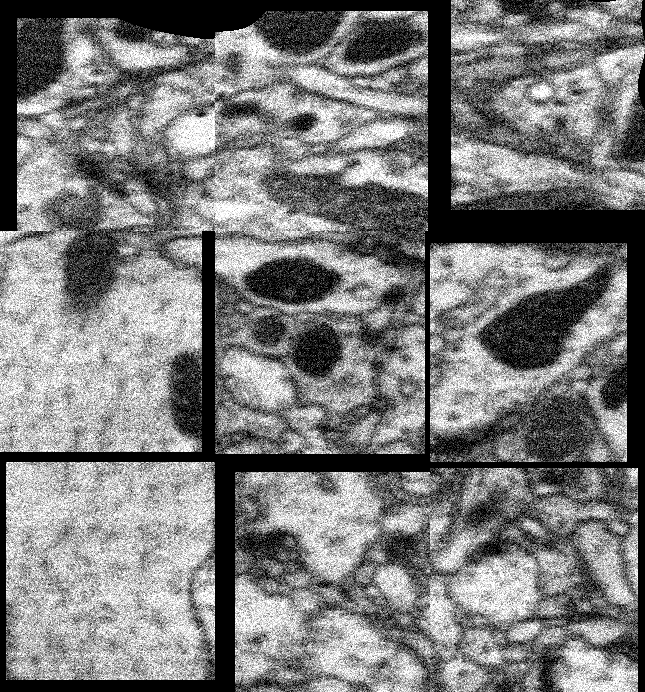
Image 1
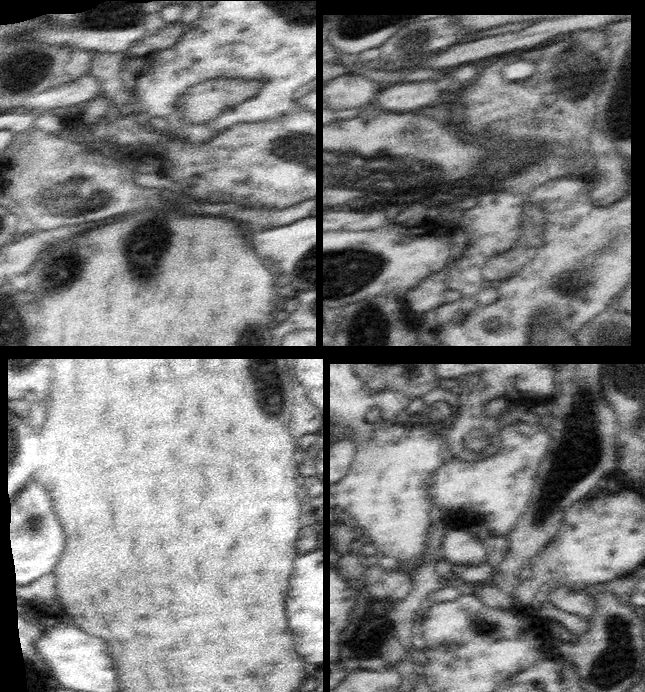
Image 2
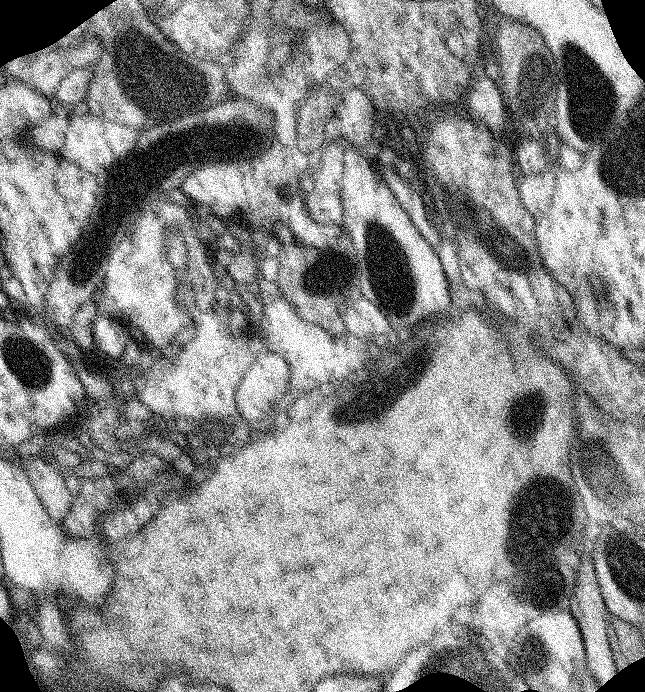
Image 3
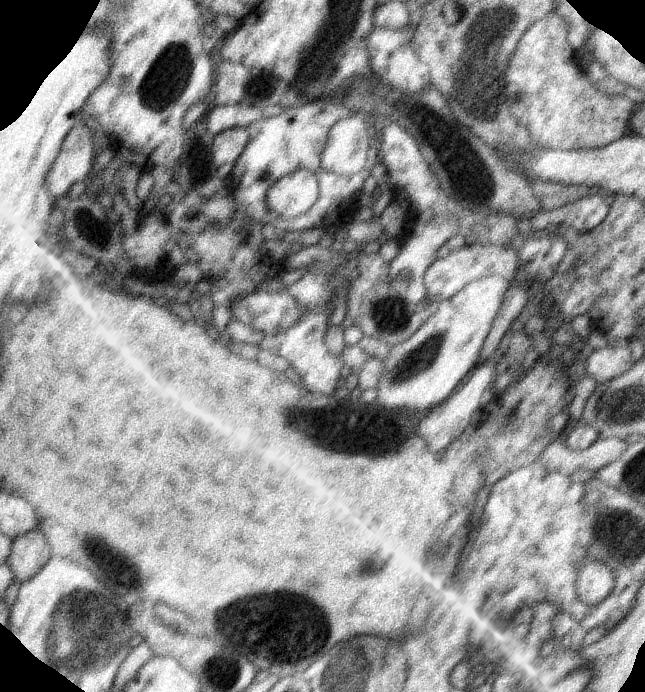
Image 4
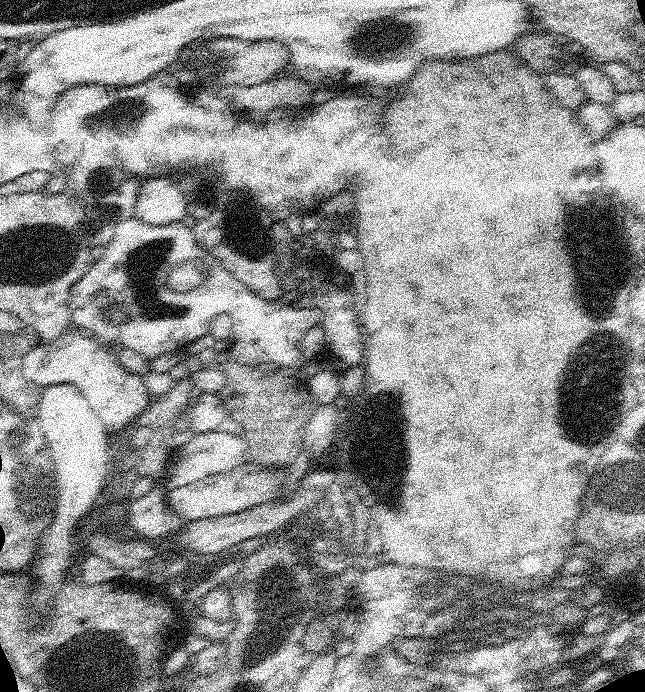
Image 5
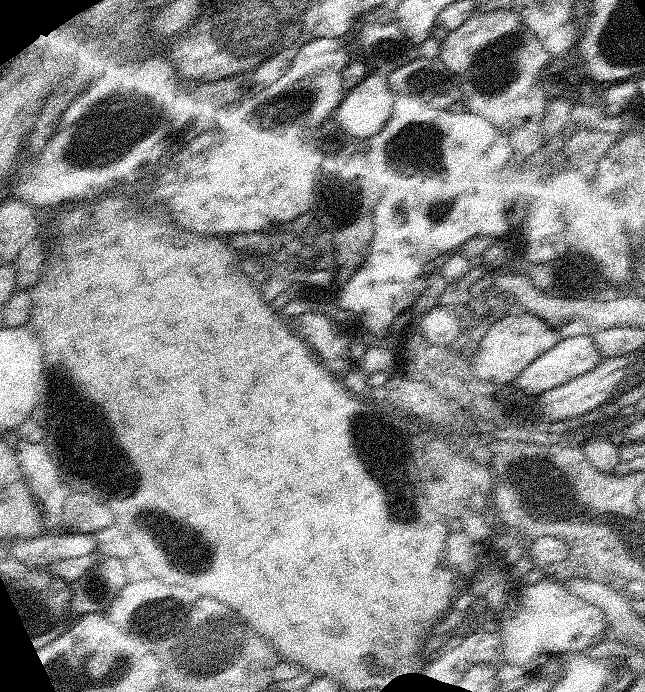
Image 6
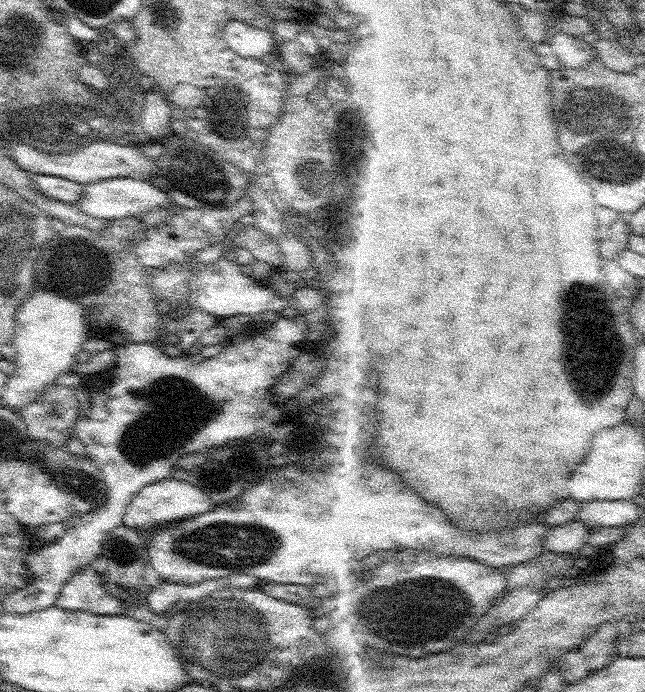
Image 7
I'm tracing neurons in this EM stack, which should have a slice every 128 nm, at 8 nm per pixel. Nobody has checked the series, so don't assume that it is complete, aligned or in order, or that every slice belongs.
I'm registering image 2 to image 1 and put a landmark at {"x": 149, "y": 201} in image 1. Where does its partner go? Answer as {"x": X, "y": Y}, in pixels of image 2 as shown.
{"x": 160, "y": 179}

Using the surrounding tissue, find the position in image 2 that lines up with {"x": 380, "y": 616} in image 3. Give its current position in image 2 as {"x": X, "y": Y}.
{"x": 80, "y": 471}

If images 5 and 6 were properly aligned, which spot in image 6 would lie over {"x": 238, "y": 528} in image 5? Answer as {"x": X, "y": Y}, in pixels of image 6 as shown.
{"x": 535, "y": 416}

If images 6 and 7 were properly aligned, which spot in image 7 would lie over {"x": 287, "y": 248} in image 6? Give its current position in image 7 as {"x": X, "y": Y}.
{"x": 323, "y": 440}

